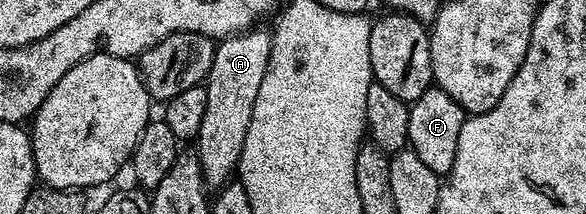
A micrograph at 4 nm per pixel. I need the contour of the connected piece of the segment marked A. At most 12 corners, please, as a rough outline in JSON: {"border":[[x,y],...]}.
{"border":[[274,43],[215,45],[196,139],[207,187],[238,169]]}

